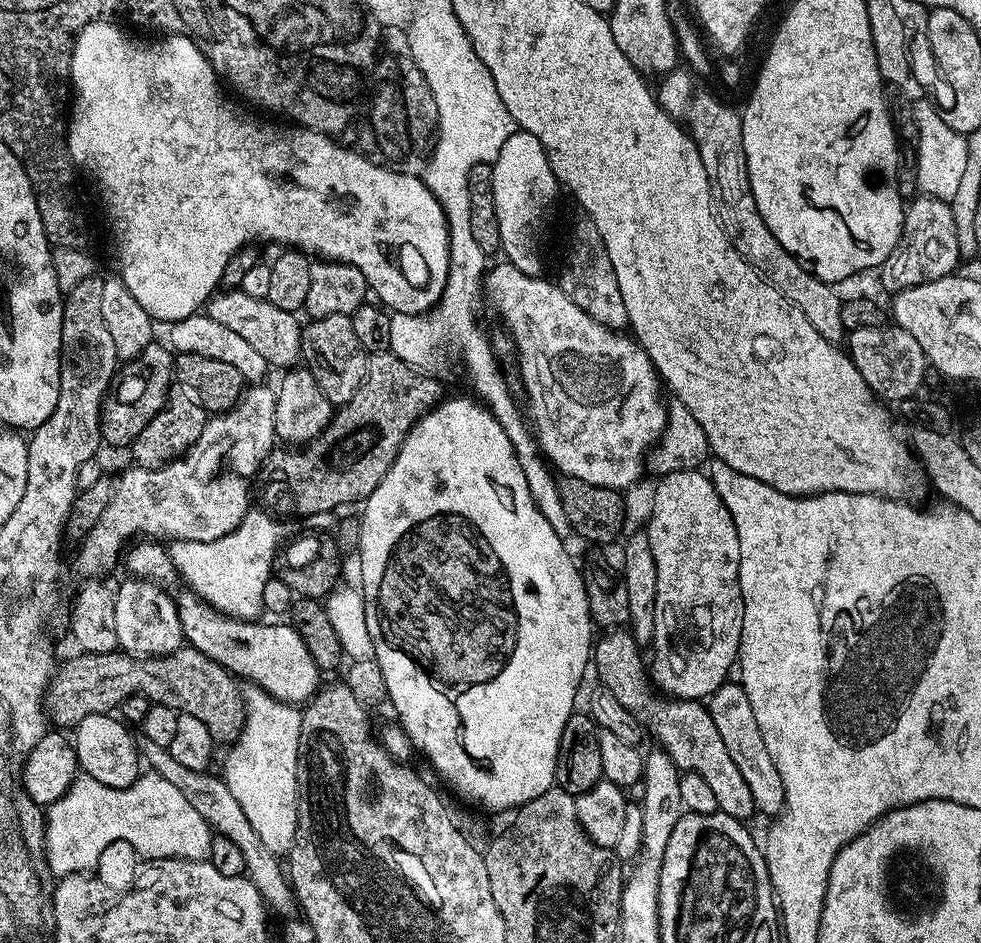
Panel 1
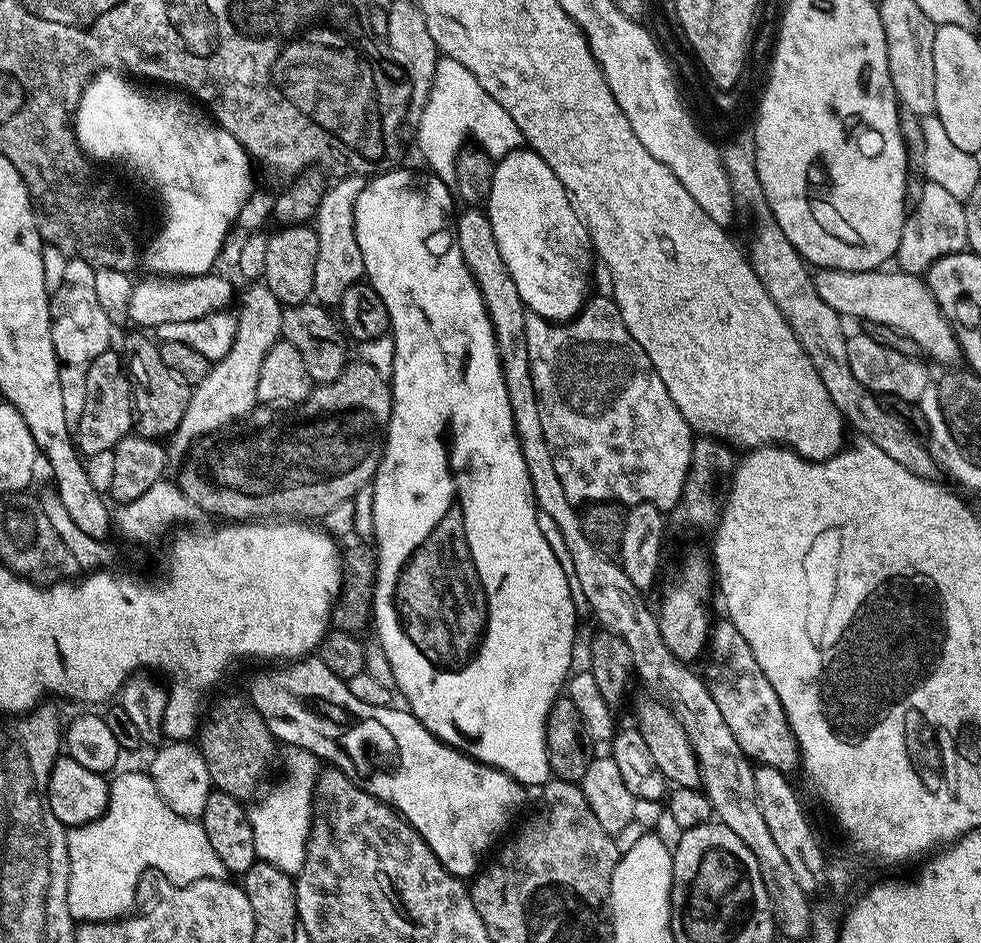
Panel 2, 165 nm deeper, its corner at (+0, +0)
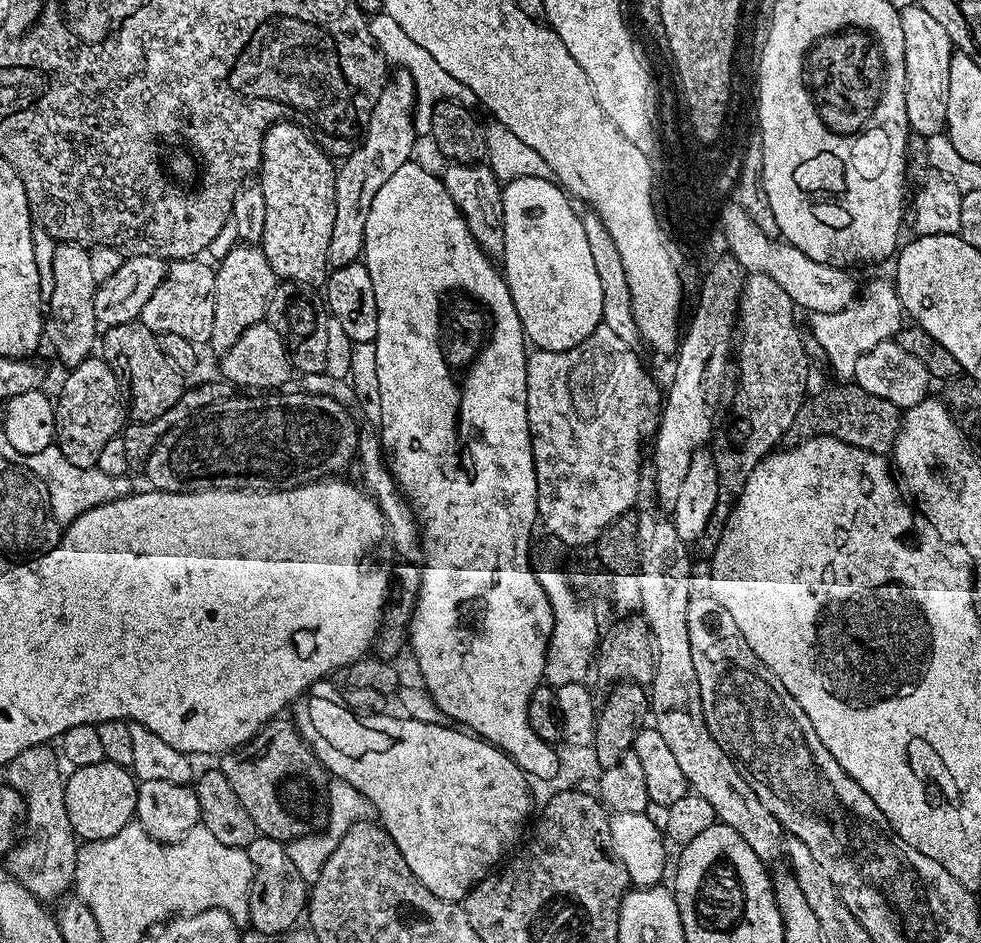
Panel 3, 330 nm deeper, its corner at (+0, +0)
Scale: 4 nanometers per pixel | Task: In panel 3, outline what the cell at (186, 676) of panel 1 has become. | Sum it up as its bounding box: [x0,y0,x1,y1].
[218,718,330,842]

